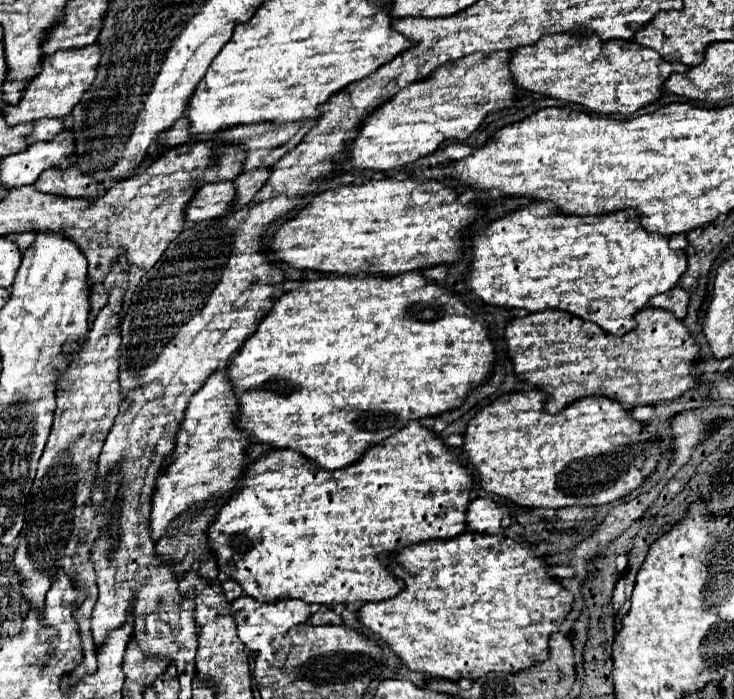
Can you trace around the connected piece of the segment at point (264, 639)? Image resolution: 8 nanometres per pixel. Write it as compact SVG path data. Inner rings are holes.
M240 596L238 600L234 600L230 604L230 612L238 624L238 636L240 640L252 650L252 652L260 652L262 646L268 646L276 636L284 636L290 628L304 624L312 612L310 612L310 604L302 602L302 600L280 600L280 602L258 602L250 596Z

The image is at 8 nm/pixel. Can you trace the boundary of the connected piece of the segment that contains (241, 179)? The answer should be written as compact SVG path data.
M254 168L254 170L240 174L234 180L234 186L236 186L236 192L238 192L238 196L234 200L234 210L246 206L260 192L260 188L270 178L270 172L272 172L272 168Z

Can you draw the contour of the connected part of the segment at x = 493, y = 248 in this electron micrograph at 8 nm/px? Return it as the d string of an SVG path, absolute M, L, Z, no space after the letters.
M534 202L488 224L486 230L480 230L474 236L472 250L474 262L466 284L486 304L524 308L530 312L556 308L590 320L614 336L624 336L634 330L636 312L640 312L652 296L674 288L688 264L684 250L672 250L666 236L650 234L642 228L634 208L600 216L570 216L562 214L550 202Z

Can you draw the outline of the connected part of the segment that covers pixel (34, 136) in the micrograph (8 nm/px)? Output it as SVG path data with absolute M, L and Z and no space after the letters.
M42 118L34 124L34 132L28 136L28 142L38 142L38 140L52 140L58 132L64 130L64 120L60 118Z

